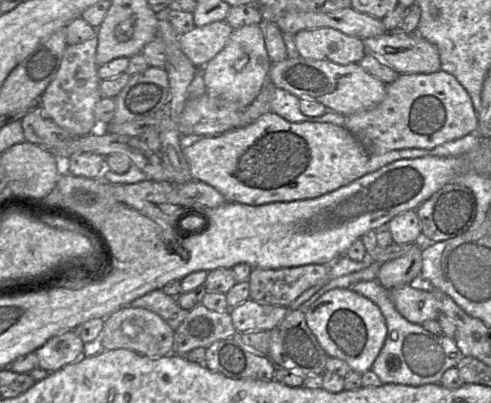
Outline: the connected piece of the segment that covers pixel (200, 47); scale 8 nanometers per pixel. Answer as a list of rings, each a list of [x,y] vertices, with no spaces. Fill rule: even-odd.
[[[226,21],[197,27],[179,36],[184,55],[195,67],[206,65],[226,46],[233,28]]]

